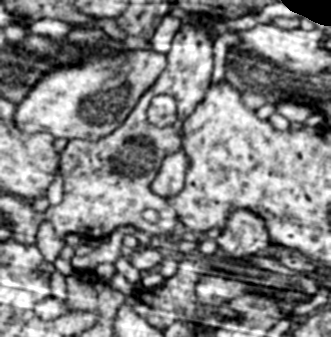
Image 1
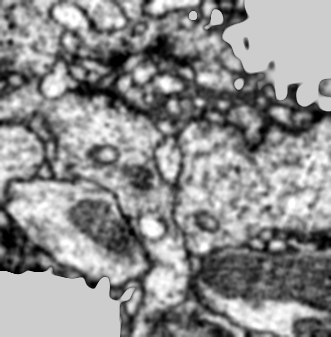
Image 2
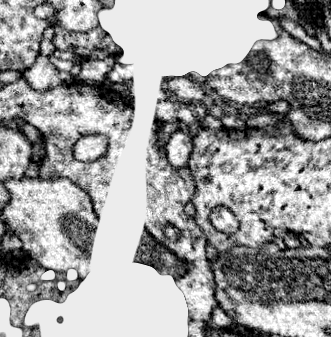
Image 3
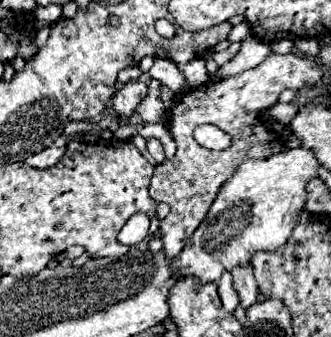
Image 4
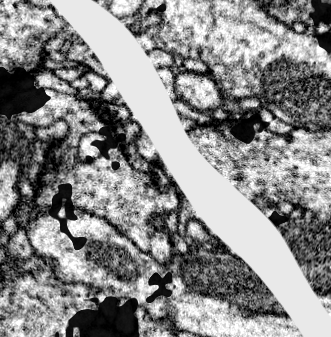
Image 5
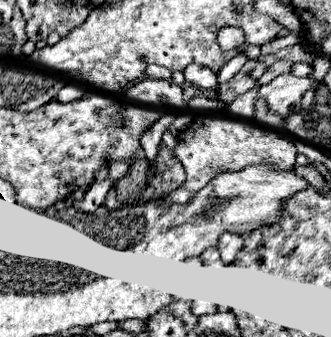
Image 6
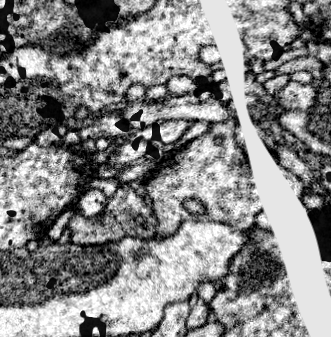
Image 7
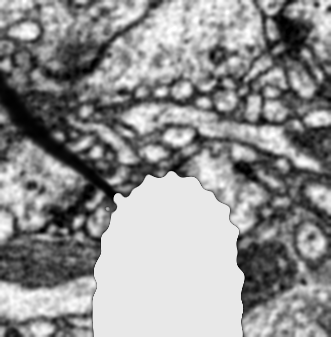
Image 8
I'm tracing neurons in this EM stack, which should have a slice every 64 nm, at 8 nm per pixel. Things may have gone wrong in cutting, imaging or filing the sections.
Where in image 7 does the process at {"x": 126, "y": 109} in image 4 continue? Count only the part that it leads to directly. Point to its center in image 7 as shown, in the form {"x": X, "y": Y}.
{"x": 109, "y": 126}

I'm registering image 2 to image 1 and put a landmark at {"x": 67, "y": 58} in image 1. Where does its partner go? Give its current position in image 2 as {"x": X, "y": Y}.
{"x": 54, "y": 257}

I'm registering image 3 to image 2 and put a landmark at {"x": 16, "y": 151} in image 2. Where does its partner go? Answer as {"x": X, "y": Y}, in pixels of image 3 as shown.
{"x": 5, "y": 148}

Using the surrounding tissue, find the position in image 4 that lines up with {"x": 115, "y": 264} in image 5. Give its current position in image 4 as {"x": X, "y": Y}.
{"x": 222, "y": 234}

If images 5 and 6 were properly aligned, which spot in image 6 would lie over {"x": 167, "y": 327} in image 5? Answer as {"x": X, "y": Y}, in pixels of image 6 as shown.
{"x": 152, "y": 310}

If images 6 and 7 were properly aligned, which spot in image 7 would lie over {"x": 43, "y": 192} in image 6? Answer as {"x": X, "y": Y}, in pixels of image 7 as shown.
{"x": 14, "y": 234}

